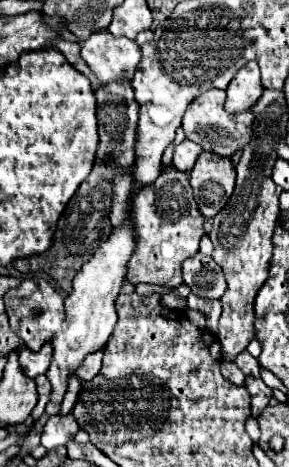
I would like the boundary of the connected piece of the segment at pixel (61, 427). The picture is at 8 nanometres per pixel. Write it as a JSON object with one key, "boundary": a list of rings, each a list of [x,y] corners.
{"boundary":[[[68,414],[68,416],[50,416],[50,420],[46,422],[44,432],[42,432],[42,446],[46,450],[62,446],[62,444],[66,444],[66,440],[70,436],[76,436],[78,430],[80,430],[80,426],[78,426],[78,422],[72,414]]]}

